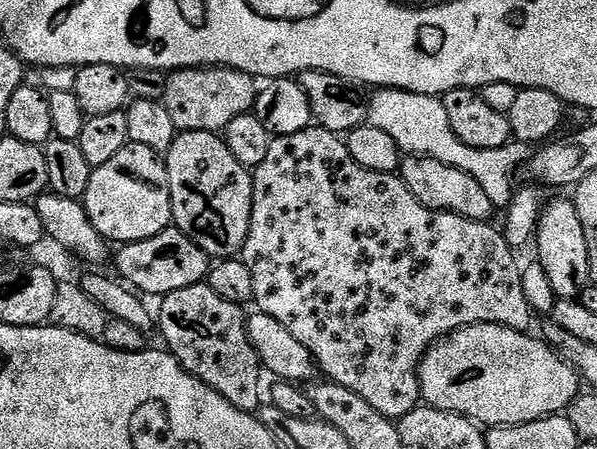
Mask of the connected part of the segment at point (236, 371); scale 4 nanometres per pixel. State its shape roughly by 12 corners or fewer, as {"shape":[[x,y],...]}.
{"shape":[[208,284],[158,301],[166,351],[258,413],[248,313]]}

